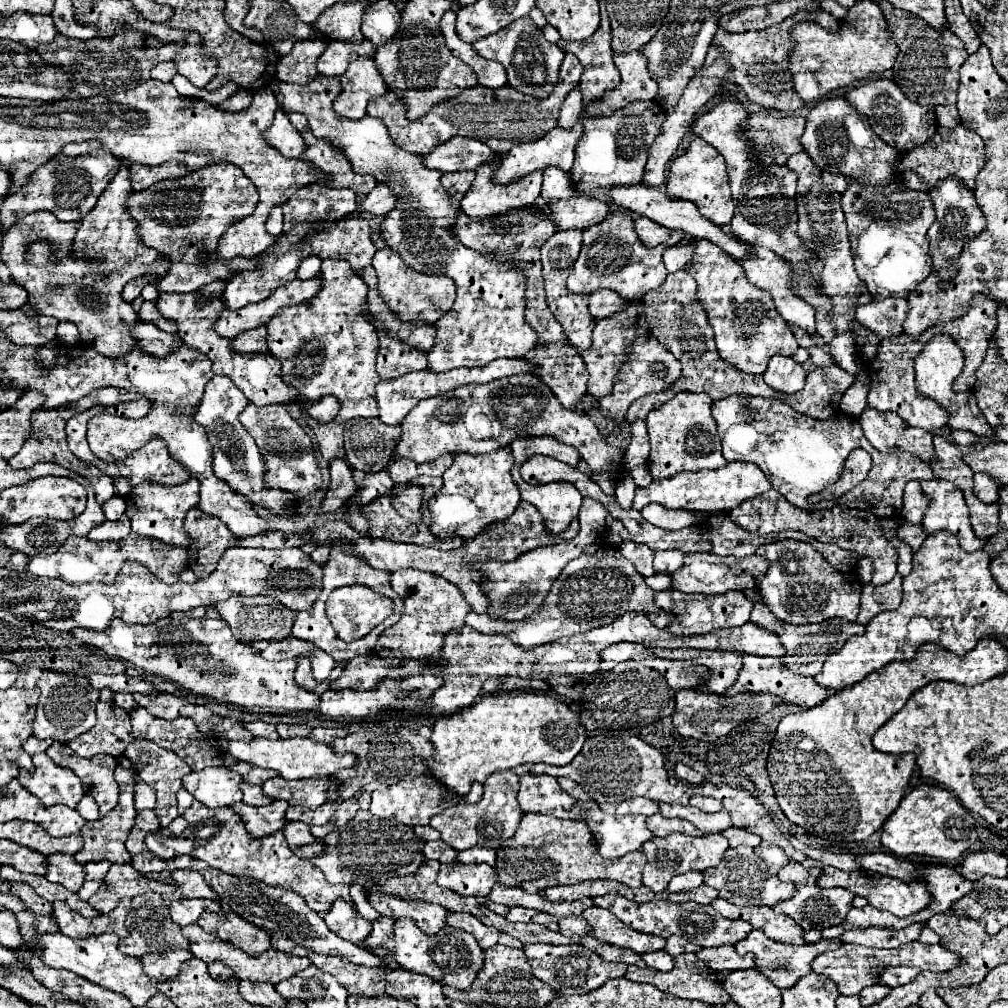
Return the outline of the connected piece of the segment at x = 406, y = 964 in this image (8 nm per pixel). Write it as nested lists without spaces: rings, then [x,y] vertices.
[[[398,919],[394,925],[394,937],[390,937],[384,943],[384,947],[390,953],[394,953],[396,961],[400,963],[402,969],[420,973],[420,975],[428,975],[442,985],[450,985],[450,987],[462,989],[462,991],[472,985],[472,981],[476,979],[476,975],[484,963],[484,951],[476,943],[474,935],[470,935],[462,929],[458,931],[454,927],[444,927],[442,931],[438,931],[438,935],[426,935],[424,931],[418,929],[414,919]]]

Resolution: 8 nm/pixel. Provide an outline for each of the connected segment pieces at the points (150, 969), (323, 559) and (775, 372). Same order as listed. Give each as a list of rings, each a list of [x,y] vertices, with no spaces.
[[[164,949],[164,951],[152,951],[142,957],[144,969],[150,977],[158,981],[174,979],[180,971],[180,965],[188,961],[192,955],[188,949]]]
[[[328,545],[314,547],[312,553],[310,553],[310,557],[314,559],[314,563],[318,563],[318,565],[326,565],[326,563],[328,563],[328,557],[330,557],[330,549],[328,549]]]
[[[774,355],[768,363],[768,369],[764,373],[764,381],[782,393],[796,393],[804,387],[806,373],[800,363],[796,363],[792,357]]]

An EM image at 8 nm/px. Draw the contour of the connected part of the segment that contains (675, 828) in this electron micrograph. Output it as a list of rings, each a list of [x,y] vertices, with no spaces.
[[[660,813],[648,817],[648,829],[650,829],[656,837],[666,837],[666,835],[670,835],[670,833],[686,833],[686,835],[694,835],[694,837],[698,837],[698,835],[708,835],[708,833],[696,829],[694,825],[690,825],[690,823],[684,821],[684,819],[666,819],[666,817],[662,817]]]

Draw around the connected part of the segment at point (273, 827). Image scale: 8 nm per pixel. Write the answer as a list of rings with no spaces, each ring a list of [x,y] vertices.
[[[272,801],[266,807],[252,807],[246,803],[234,803],[232,809],[244,819],[246,829],[252,837],[268,837],[286,825],[286,801]]]

